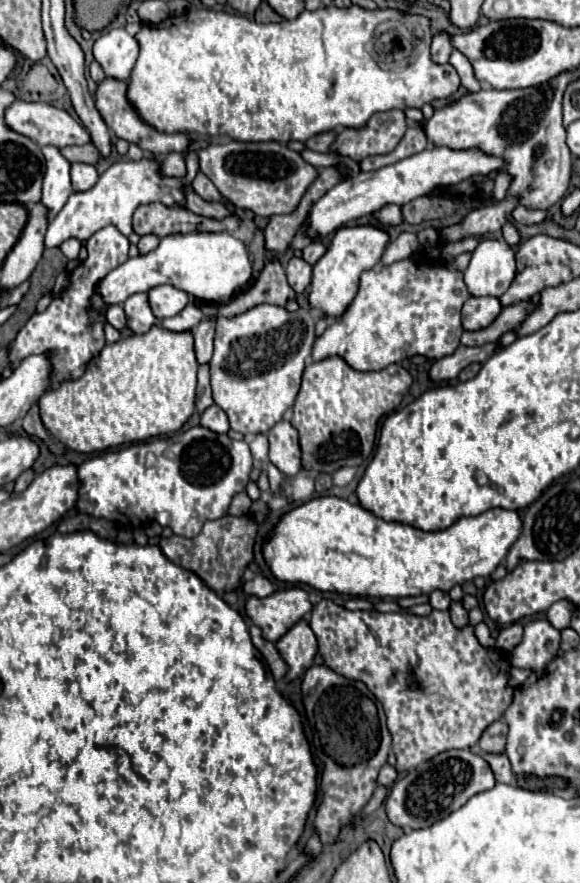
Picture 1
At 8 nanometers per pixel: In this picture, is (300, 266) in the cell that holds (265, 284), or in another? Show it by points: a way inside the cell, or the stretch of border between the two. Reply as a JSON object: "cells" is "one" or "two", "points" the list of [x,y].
{"cells":"two","points":[[285,268],[288,285],[290,285],[290,287],[297,293],[298,298]]}

